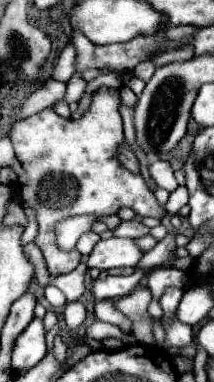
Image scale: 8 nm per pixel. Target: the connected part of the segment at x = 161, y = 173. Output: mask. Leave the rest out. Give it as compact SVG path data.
M156 160L156 162L152 162L152 164L148 166L148 172L150 172L150 176L154 178L154 182L156 182L160 188L164 188L164 190L168 190L168 192L174 192L174 190L178 188L178 182L176 182L176 178L174 178L174 170L172 170L172 166L170 166L166 160Z

